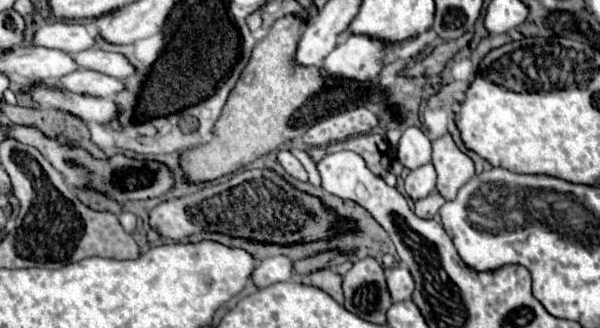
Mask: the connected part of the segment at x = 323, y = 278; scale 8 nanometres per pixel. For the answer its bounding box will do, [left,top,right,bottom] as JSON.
[301,268,343,304]

